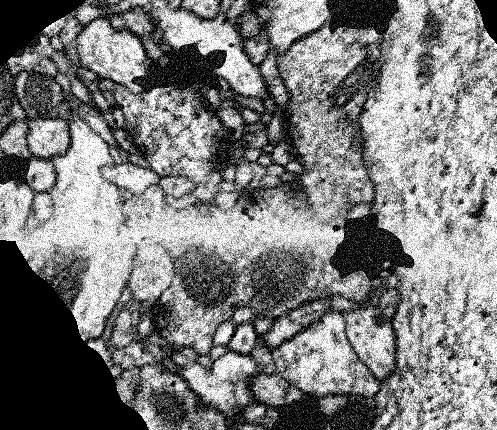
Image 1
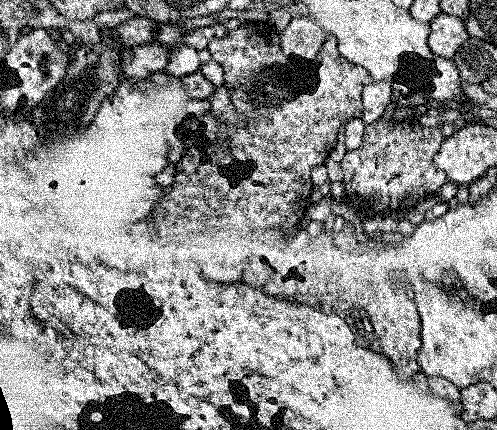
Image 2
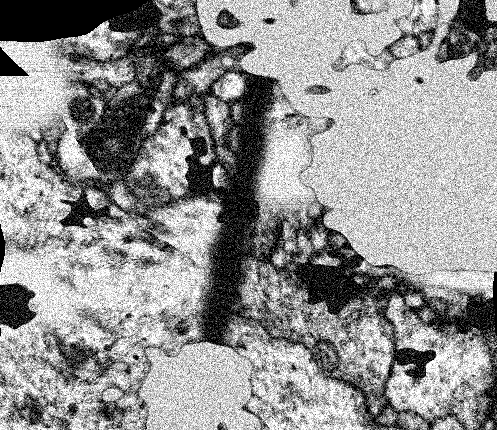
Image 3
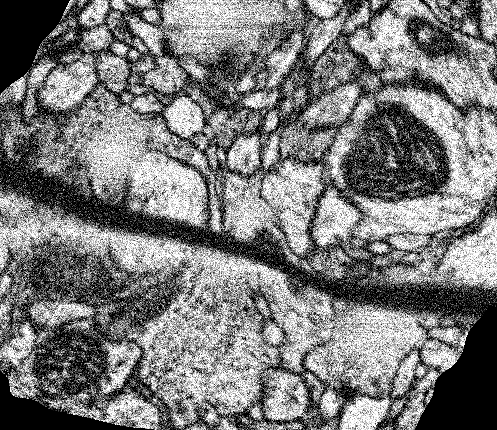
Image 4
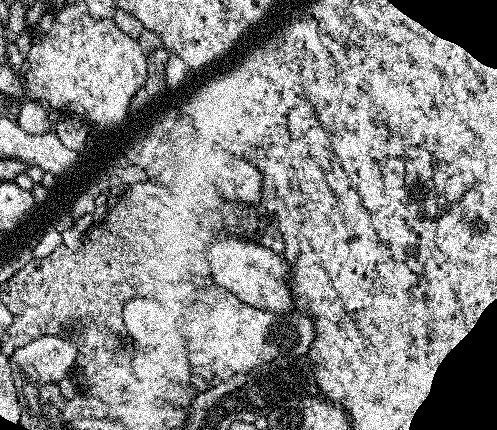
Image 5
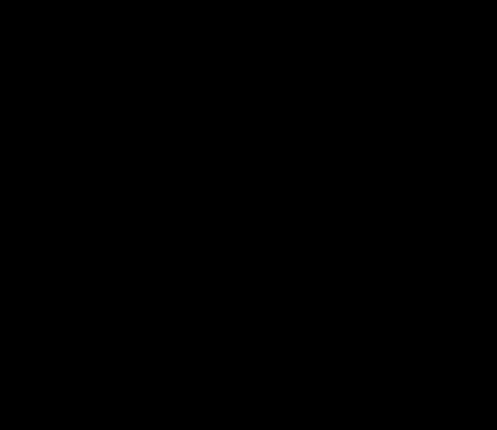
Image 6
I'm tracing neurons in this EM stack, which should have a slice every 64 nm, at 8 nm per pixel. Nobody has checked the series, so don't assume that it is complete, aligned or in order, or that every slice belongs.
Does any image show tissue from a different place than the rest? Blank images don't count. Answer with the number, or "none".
4

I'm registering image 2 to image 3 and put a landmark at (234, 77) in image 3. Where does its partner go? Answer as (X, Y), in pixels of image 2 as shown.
(191, 55)

